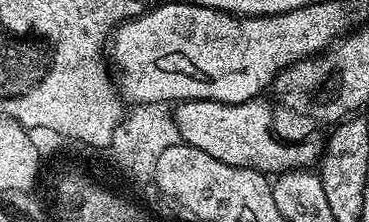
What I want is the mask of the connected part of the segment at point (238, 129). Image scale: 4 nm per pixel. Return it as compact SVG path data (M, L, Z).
M256 99L245 103L178 102L173 110L179 138L182 144L198 147L205 151L205 155L221 159L221 163L255 169L258 173L278 175L288 173L291 169L314 166L321 157L320 142L318 145L315 141L299 141L296 145L290 145L289 142L282 141L271 126L272 102L263 100Z

